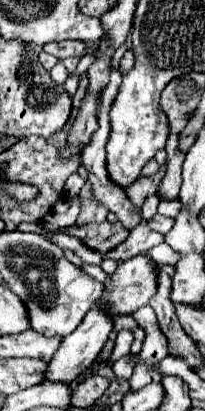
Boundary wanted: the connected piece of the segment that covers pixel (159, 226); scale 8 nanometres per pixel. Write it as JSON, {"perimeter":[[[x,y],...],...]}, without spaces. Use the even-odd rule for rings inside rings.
{"perimeter":[[[158,213],[148,221],[148,227],[150,227],[150,229],[160,231],[160,233],[164,233],[164,235],[172,229],[172,225],[174,225],[174,219],[170,219],[170,217],[162,217],[162,215],[158,215]]]}

